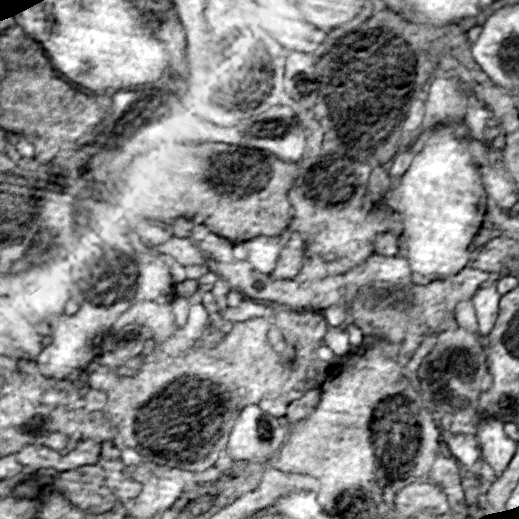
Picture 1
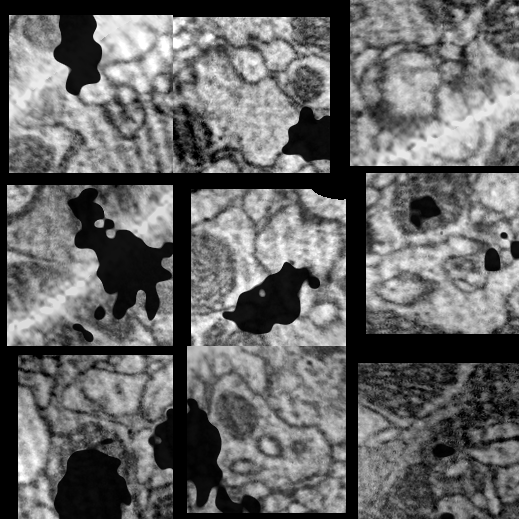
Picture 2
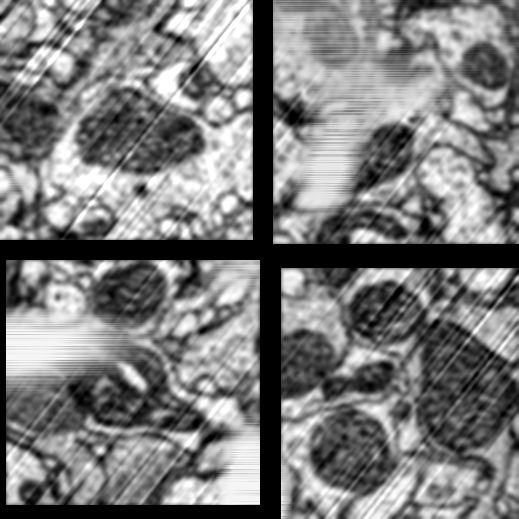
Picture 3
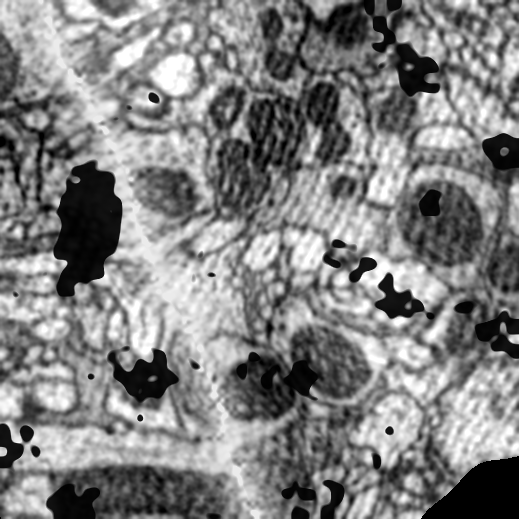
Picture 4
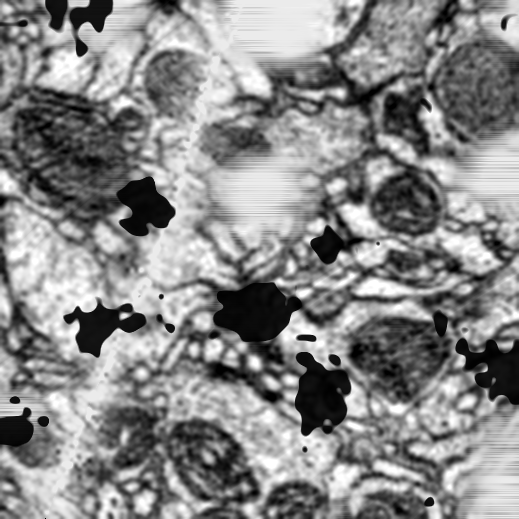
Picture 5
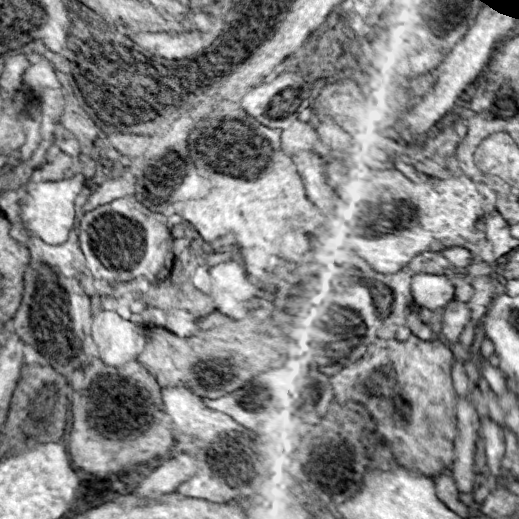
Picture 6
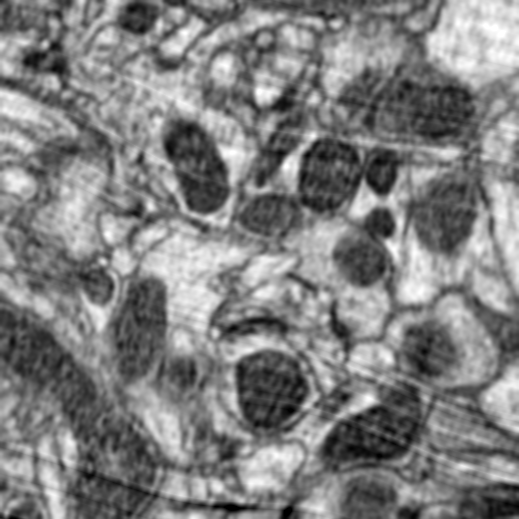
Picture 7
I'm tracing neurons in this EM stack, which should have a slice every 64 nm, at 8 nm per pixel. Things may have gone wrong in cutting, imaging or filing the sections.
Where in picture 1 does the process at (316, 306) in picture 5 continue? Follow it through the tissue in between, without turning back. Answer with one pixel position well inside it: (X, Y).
(210, 337)

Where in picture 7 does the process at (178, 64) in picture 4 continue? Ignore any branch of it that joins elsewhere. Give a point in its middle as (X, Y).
(264, 91)

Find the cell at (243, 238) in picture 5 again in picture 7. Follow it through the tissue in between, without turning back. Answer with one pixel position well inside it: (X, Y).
(266, 267)

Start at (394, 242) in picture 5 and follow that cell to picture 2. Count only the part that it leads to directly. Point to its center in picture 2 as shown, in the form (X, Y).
(405, 375)

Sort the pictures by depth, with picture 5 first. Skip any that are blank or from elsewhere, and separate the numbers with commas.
5, 1, 3, 2, 7, 6, 4

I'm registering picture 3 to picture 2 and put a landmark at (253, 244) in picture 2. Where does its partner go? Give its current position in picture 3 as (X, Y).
(295, 479)

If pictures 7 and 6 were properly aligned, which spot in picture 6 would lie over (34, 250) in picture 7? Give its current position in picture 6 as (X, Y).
(335, 50)

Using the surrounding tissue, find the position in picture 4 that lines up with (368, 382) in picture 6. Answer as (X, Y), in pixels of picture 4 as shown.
(278, 67)

